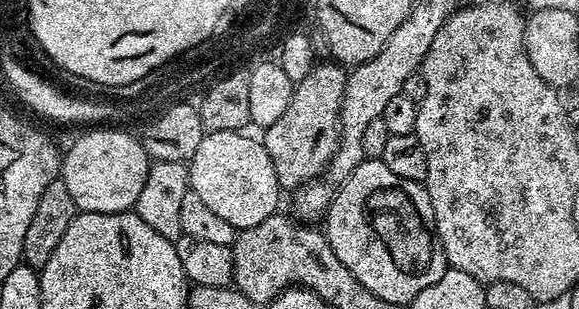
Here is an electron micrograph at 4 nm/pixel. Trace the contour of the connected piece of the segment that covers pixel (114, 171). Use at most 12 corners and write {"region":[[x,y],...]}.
{"region":[[129,130],[90,131],[60,159],[79,212],[128,211],[152,160]]}

